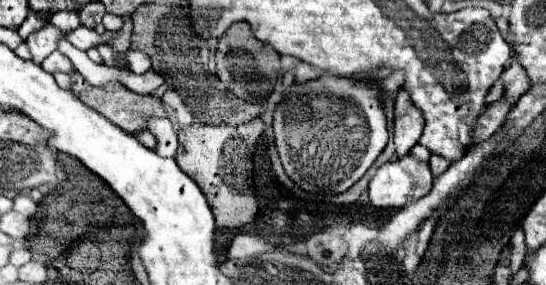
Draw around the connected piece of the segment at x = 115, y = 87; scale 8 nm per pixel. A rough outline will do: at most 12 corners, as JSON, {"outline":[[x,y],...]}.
{"outline":[[70,73],[72,93],[108,115],[120,129],[140,133],[146,119],[166,117],[152,95],[120,81],[92,87]]}

